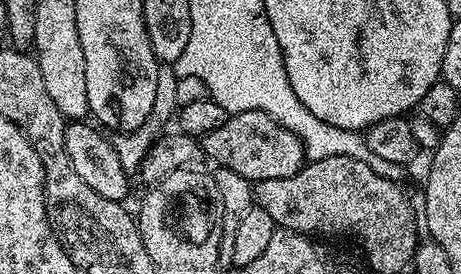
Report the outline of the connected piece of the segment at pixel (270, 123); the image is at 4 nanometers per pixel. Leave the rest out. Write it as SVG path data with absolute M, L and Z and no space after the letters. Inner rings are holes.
M260 110L227 115L220 130L212 130L212 134L201 137L200 148L204 156L215 160L213 163L217 167L232 170L251 182L268 178L288 178L299 172L306 160L302 139Z

